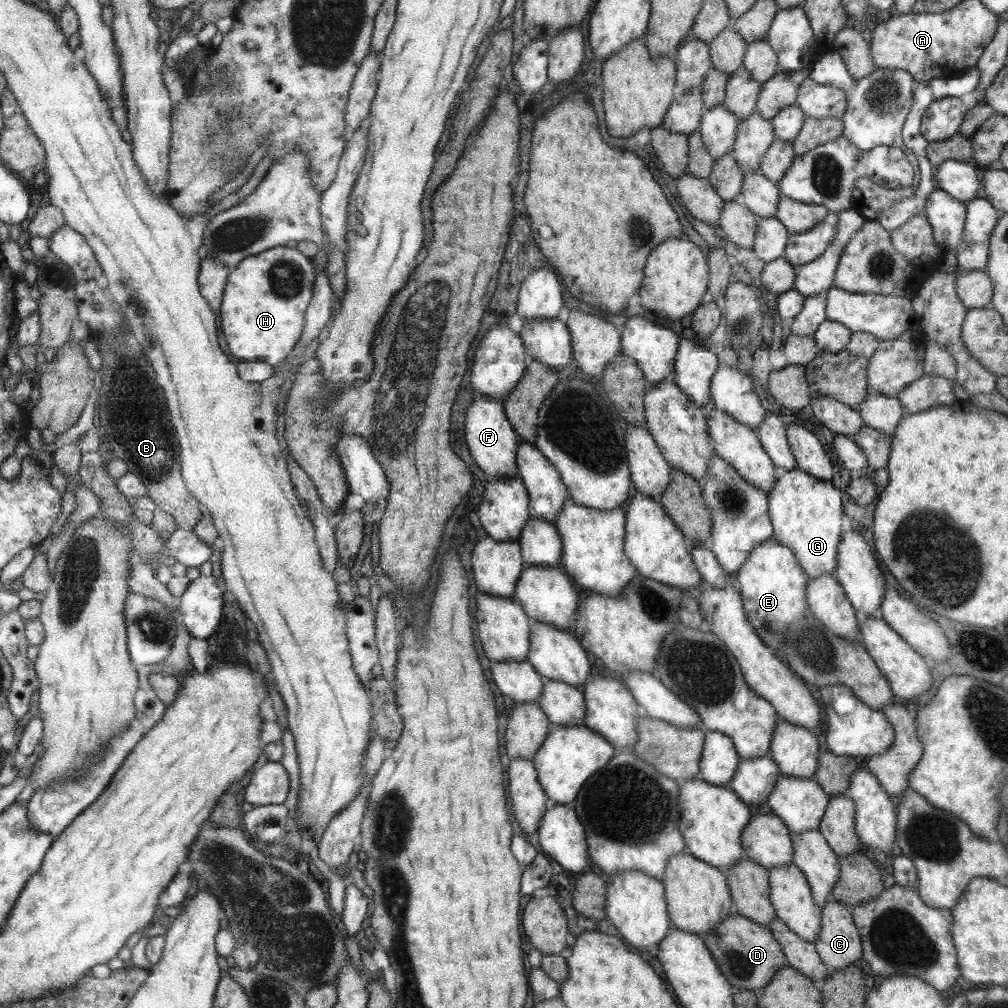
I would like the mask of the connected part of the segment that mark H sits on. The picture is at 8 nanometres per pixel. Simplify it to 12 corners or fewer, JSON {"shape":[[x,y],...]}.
{"shape":[[274,246],[230,271],[219,310],[239,362],[282,364],[314,263]]}

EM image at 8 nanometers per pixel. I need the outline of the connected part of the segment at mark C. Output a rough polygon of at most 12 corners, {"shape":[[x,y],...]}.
{"shape":[[829,899],[814,947],[839,970],[862,958],[847,908]]}

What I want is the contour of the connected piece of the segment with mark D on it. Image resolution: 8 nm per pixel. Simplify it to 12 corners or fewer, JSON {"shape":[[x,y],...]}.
{"shape":[[735,911],[702,939],[734,990],[762,989],[786,956]]}

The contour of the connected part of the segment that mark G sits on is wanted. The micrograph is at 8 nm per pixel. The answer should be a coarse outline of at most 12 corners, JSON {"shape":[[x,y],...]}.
{"shape":[[797,467],[769,493],[773,538],[832,574],[841,492]]}

